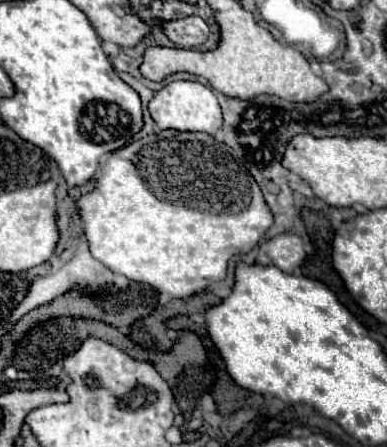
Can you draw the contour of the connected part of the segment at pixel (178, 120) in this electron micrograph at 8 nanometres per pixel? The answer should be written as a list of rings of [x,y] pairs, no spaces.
[[[176,80],[166,84],[152,102],[148,104],[148,110],[158,124],[160,130],[180,130],[180,132],[208,132],[216,134],[222,128],[222,110],[218,104],[218,98],[210,88],[206,88],[200,82],[186,82],[186,80]]]

